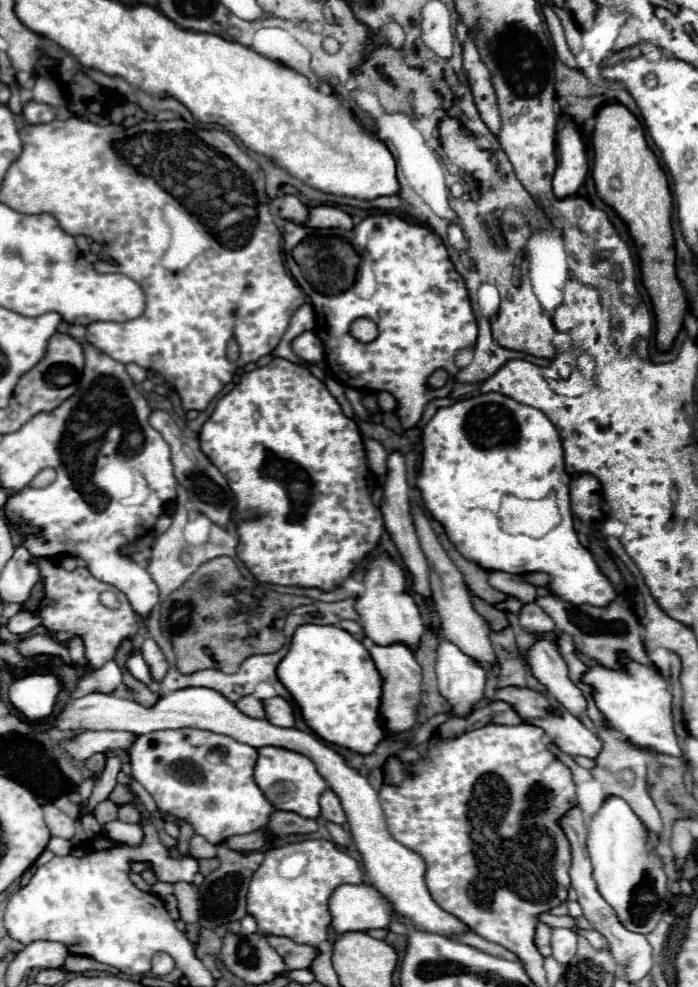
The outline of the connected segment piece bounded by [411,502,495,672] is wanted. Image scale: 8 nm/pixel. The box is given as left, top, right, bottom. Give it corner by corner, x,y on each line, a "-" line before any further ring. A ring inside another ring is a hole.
411,502
411,514
413,514
413,524
415,524
415,530
419,536
421,550
429,562
429,568
431,568
431,592
433,592
433,600
435,600
435,610
441,618
441,636
449,638
449,642
457,642
457,646
461,646
461,650
465,650
465,654
469,654
469,658
477,658
477,662
481,662
481,666
485,666
485,670
491,672
495,668
495,652
489,642
487,622
473,610
461,572
445,554
425,512
417,506
417,502

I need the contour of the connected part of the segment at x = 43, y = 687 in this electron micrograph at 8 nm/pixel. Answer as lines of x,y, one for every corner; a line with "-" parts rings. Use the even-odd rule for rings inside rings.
33,672
11,682
9,700
27,720
47,720
53,714
57,692
59,678
53,672

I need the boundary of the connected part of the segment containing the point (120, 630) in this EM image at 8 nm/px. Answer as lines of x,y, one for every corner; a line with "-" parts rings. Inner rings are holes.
35,558
35,564
39,568
39,576
41,576
43,592
45,592
45,596
39,604
41,626
45,626
45,630
49,630
51,638
57,644
61,644
61,638
69,638
69,634
81,634
81,640
85,642
85,658
91,668
97,670
105,662
113,660
121,642
137,636
137,632
139,632
137,616
135,616
129,600
125,598
125,594
121,594
115,586
97,582
97,578
93,578
89,574
89,570
83,566
69,572
63,566
59,566
47,558
-
105,590
111,590
119,596
121,608
107,608
105,604
101,604
99,596

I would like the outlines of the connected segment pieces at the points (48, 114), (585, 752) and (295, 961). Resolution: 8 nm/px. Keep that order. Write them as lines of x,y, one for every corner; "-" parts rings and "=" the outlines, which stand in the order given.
31,102
23,108
23,118
29,124
43,124
43,122
51,122
55,120
53,110
47,104
39,104
39,102
=
507,686
495,692
497,700
503,700
507,704
511,704
515,708
515,712
519,714
519,718
523,720
523,724
531,724
531,726
541,726
541,730
545,730
545,736
563,752
571,754
571,756
587,756
587,758
595,758
601,750
601,740
589,730
585,728
573,714
569,714
555,698
551,698
545,692
537,692
533,688
519,688
519,686
=
269,936
267,940
279,952
279,956
285,960
287,968
307,968
313,962
315,954
317,954
317,950
313,946
297,944
293,940
289,940
289,938

